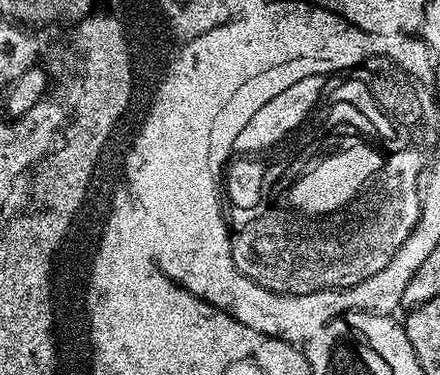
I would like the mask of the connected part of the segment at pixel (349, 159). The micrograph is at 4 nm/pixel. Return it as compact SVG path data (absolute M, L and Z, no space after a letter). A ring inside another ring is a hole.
M358 143L350 147L346 153L323 162L323 165L309 168L293 182L292 188L288 191L291 208L305 216L320 216L343 209L381 172L382 153L379 148L376 149L370 145Z

